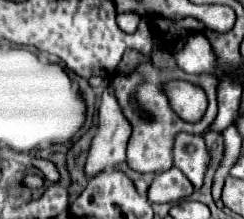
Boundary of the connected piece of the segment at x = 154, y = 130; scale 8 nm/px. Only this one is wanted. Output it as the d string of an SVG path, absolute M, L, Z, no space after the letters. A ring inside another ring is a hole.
M147 61L147 63L139 63L135 69L131 69L131 75L127 75L127 79L123 79L123 75L117 75L113 77L111 81L111 87L113 87L113 93L119 101L119 107L123 111L123 115L127 117L127 121L131 123L133 127L133 133L131 133L131 139L129 139L129 145L127 145L127 165L133 169L133 171L139 171L139 173L157 173L157 171L167 171L171 169L171 149L173 149L173 137L175 133L179 131L187 131L187 133L195 133L199 135L205 127L211 125L211 121L217 117L217 87L219 87L219 77L213 75L213 73L201 73L201 75L187 75L183 71L161 71L159 67L155 67L153 61ZM167 79L185 79L185 81L191 81L191 83L197 83L205 89L207 93L207 99L209 99L209 105L203 113L203 117L197 121L197 123L189 123L189 121L183 121L171 107L169 107L169 101L167 97L163 95L161 91L161 83L167 81ZM135 95L139 105L151 115L149 121L145 119L139 119L133 109L129 109L129 97Z

